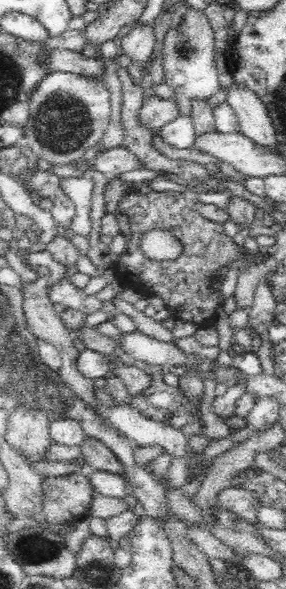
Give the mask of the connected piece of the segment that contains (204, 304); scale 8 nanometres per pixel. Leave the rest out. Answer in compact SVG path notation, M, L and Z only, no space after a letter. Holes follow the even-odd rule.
M163 191L125 194L117 205L115 215L122 212L128 217L131 237L127 239L127 249L114 258L120 266L116 275L123 287L131 287L142 295L159 296L169 309L173 319L190 322L196 327L212 324L217 308L222 303L221 291L214 291L211 279L219 267L237 267L240 271L263 262L263 257L247 256L245 248L235 243L225 233L223 224L202 217L194 202L189 202L181 192ZM151 229L171 231L182 245L178 259L155 261L147 258L139 248L141 237Z

